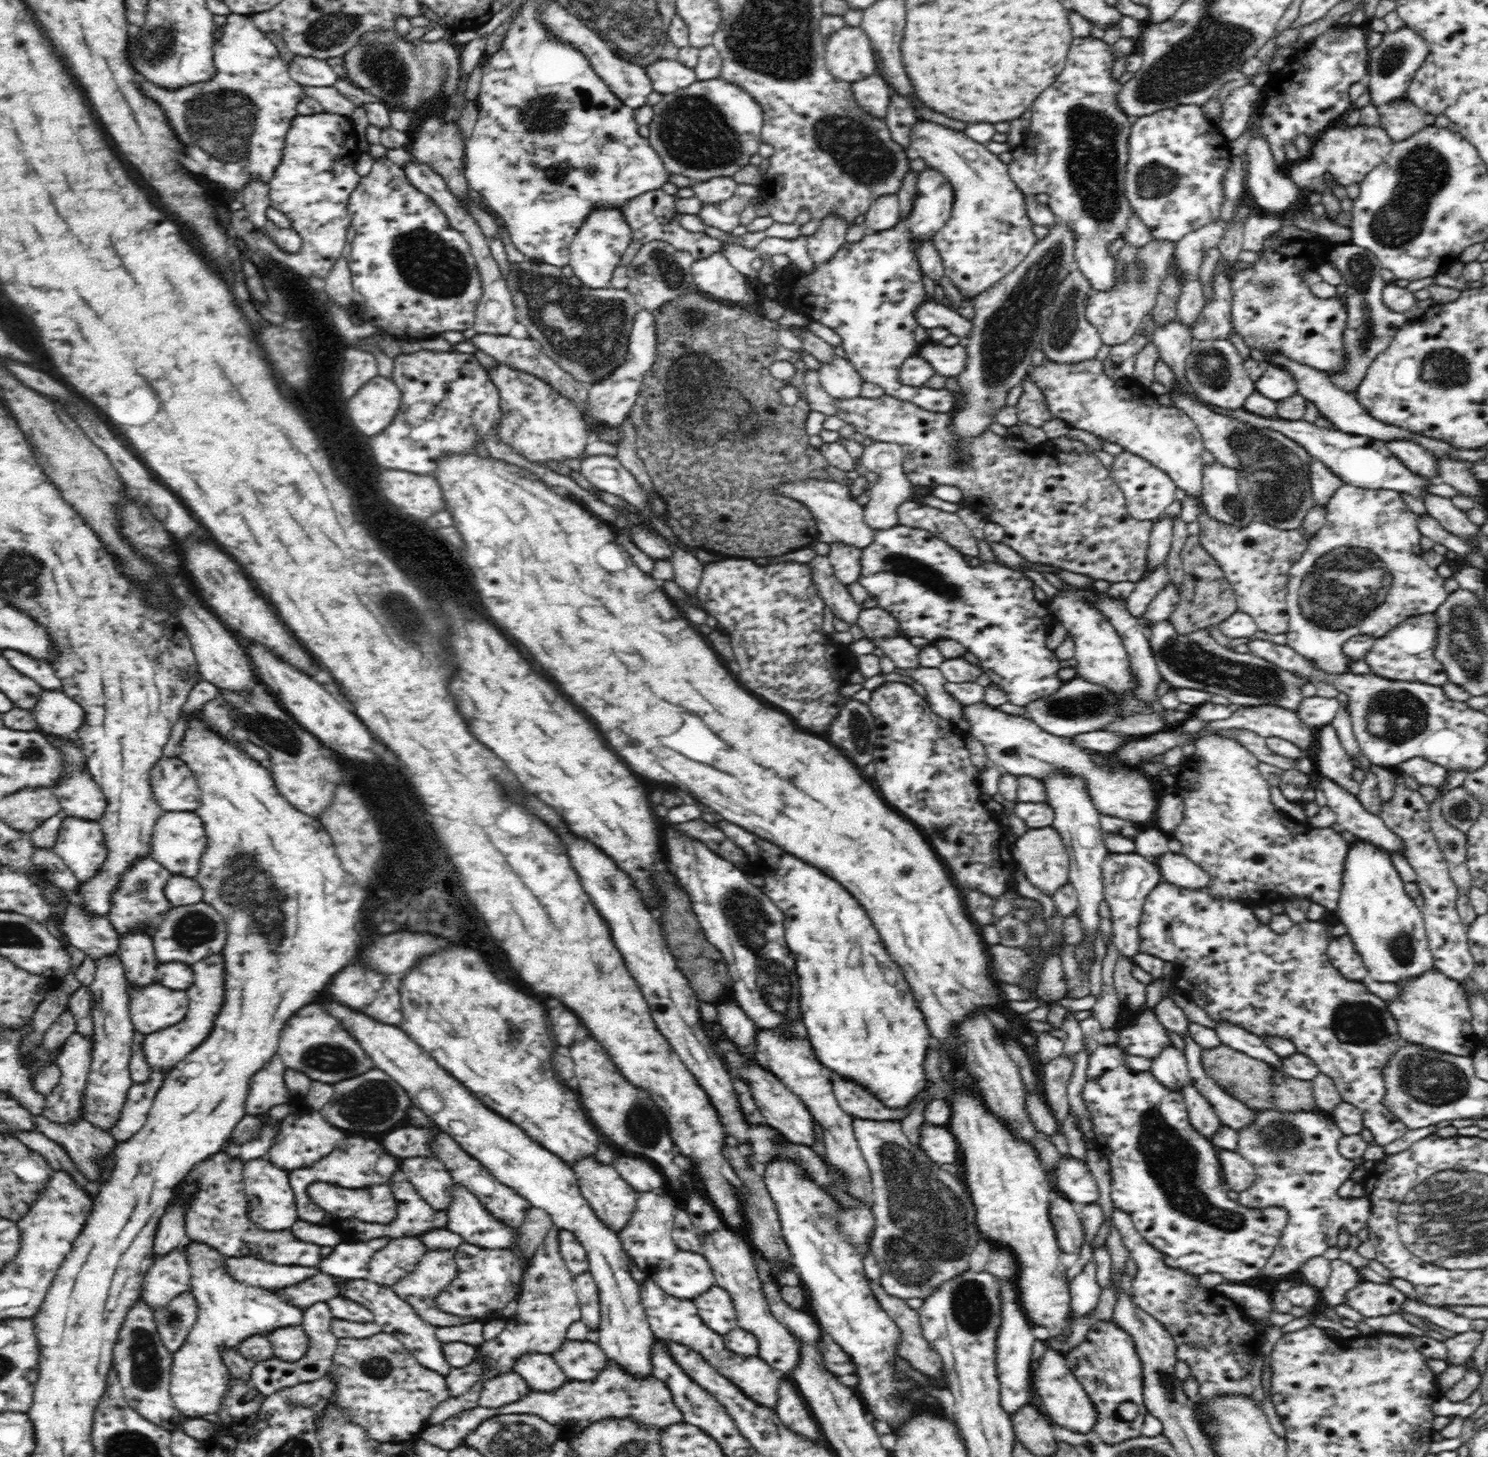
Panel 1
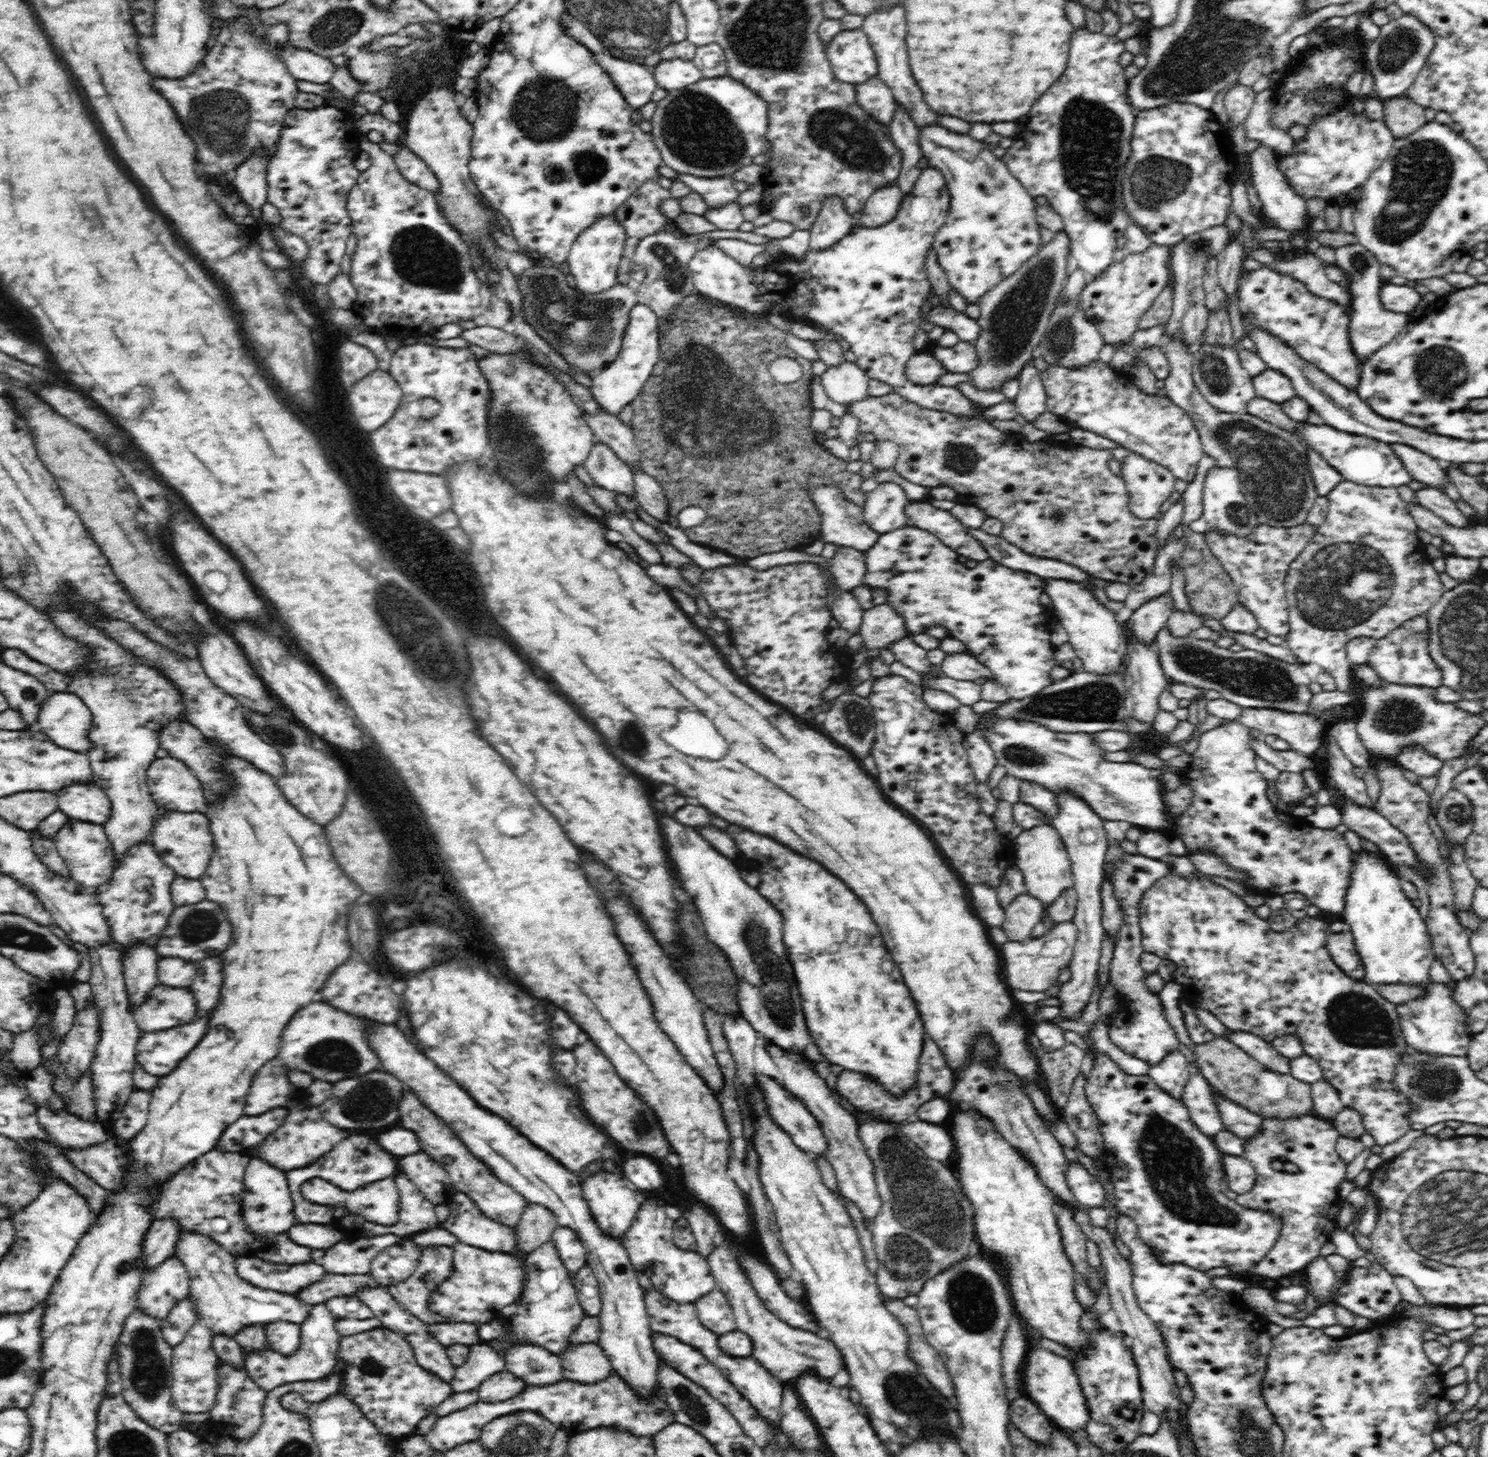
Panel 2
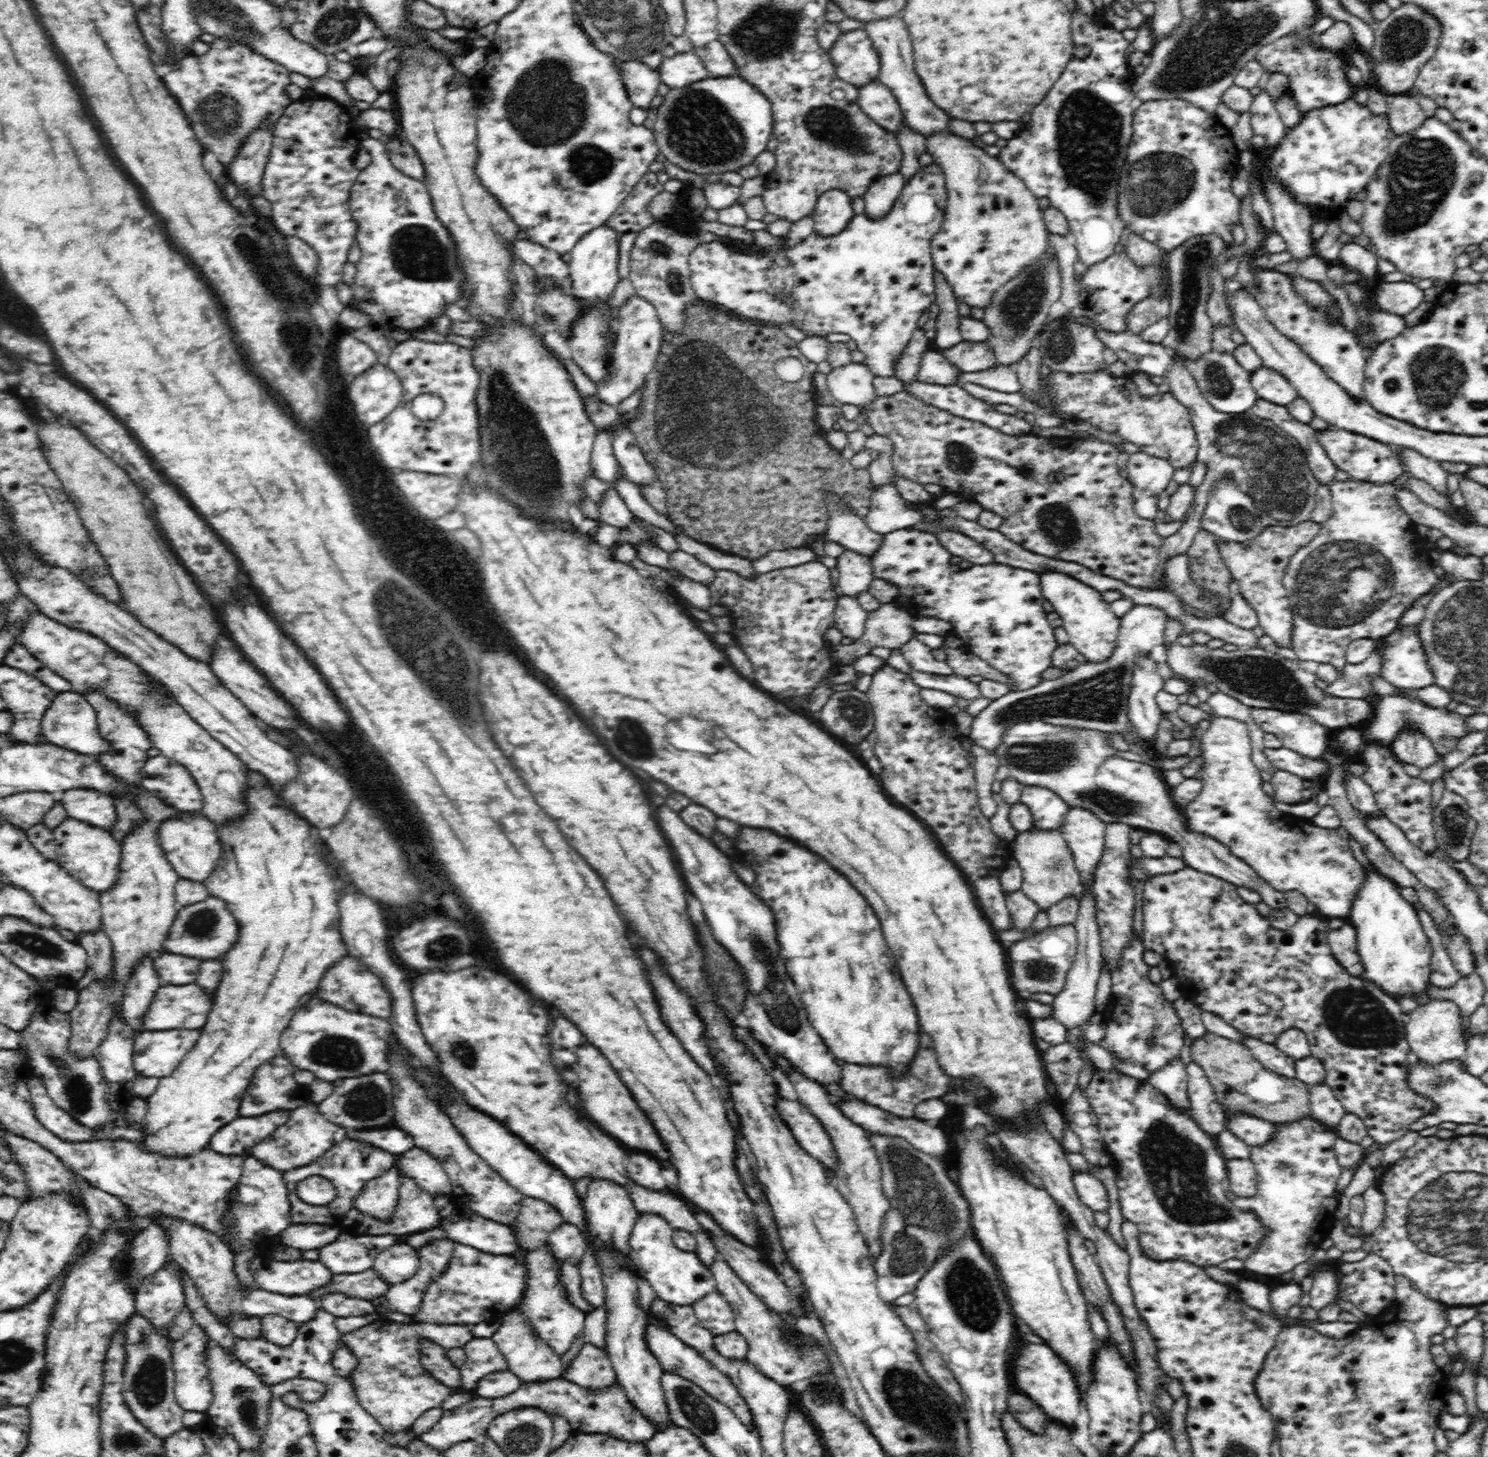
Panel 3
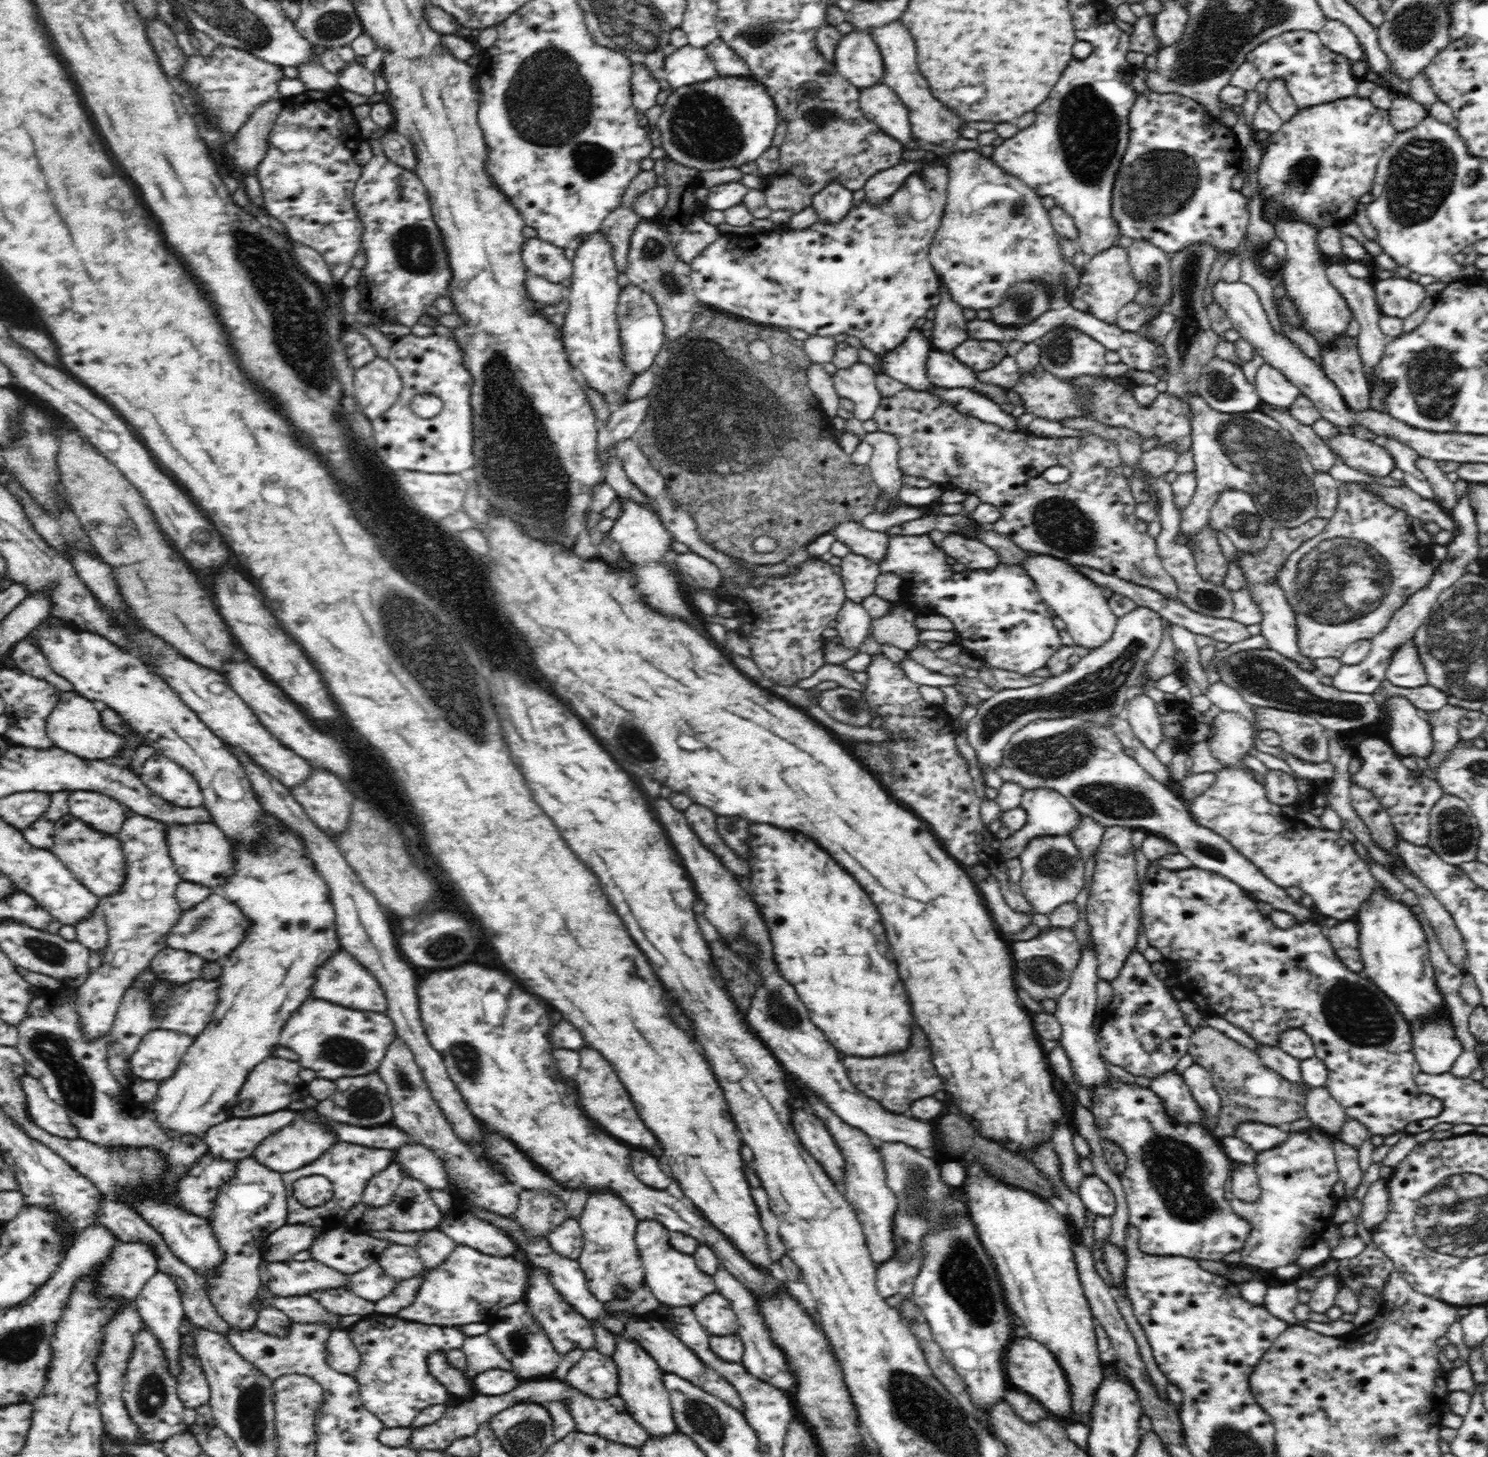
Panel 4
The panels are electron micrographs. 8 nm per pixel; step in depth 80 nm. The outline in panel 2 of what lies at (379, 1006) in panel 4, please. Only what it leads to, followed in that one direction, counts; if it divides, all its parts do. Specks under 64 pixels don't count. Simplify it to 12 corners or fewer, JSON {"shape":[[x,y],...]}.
{"shape":[[348,960],[320,992],[334,1008],[394,1025],[390,976]]}

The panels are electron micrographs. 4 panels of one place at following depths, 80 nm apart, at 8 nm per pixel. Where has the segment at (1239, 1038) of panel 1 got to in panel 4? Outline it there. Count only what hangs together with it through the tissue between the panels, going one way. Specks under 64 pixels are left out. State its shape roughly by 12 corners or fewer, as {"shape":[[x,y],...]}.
{"shape":[[1258,1045],[1255,1053],[1264,1067],[1282,1078],[1302,1081],[1300,1060],[1278,1046]]}

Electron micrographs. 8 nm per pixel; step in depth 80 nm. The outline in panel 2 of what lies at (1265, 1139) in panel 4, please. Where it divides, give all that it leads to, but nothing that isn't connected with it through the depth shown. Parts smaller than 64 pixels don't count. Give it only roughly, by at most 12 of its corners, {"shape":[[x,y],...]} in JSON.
{"shape":[[1215,1091],[1226,1130],[1249,1139],[1261,1129],[1260,1115]]}

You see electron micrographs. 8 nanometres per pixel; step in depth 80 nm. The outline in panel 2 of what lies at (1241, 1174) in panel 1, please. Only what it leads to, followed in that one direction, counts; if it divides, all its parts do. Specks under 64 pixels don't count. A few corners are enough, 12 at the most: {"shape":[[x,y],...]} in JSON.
{"shape":[[1223,1155],[1224,1180],[1238,1195],[1248,1193],[1257,1174],[1243,1156]]}

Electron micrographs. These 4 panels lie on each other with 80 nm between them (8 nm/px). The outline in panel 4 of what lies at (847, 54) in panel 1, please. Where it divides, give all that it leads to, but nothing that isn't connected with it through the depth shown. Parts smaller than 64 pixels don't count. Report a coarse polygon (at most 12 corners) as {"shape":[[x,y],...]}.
{"shape":[[869,32],[844,35],[838,74],[859,89],[882,80],[882,56]]}

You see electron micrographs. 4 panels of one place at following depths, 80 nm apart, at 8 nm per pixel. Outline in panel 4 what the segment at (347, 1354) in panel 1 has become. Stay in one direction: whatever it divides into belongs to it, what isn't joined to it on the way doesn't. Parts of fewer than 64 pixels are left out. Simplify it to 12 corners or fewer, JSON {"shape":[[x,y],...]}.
{"shape":[[372,1312],[347,1333],[361,1356],[352,1375],[385,1428],[412,1428],[448,1400],[426,1368],[446,1352],[460,1370],[466,1340]]}

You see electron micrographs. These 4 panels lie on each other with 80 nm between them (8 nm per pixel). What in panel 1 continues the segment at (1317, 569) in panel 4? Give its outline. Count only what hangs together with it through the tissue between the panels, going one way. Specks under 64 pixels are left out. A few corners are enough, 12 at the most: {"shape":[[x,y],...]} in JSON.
{"shape":[[1344,483],[1290,568],[1286,644],[1326,673],[1344,642],[1434,613],[1400,493]]}

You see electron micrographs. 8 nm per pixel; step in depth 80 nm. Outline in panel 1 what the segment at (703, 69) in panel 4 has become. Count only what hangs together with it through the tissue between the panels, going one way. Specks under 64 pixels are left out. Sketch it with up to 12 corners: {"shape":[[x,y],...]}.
{"shape":[[656,59],[645,67],[653,91],[662,95],[697,81],[677,59]]}

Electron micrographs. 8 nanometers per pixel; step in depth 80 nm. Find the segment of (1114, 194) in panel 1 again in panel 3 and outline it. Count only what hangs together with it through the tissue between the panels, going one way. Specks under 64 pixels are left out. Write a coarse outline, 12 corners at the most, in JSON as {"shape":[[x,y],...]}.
{"shape":[[1078,12],[1076,46],[998,158],[1069,224],[1082,264],[1126,234],[1128,41]]}

